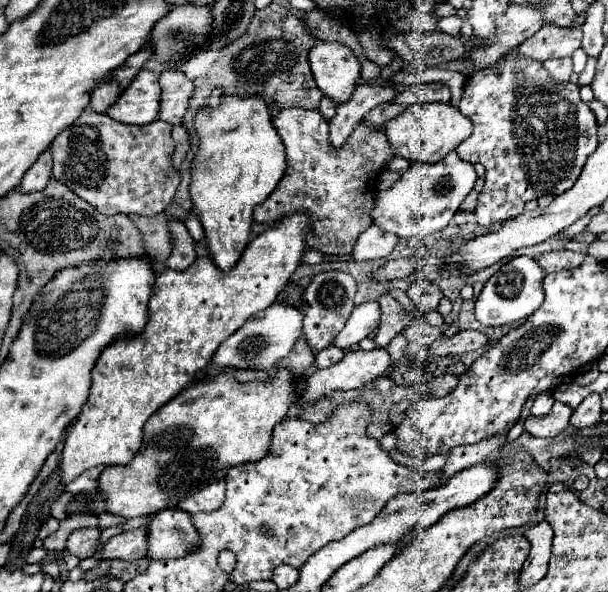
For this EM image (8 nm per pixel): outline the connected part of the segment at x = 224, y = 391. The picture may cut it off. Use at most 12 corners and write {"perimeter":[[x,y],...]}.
{"perimeter":[[217,375],[105,467],[95,515],[175,509],[259,461],[299,383]]}

